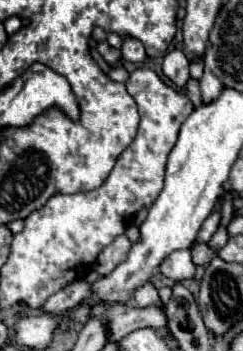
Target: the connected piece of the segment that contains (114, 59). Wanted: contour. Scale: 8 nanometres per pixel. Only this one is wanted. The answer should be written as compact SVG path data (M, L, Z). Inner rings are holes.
M106 41L104 43L100 43L98 45L98 51L100 51L100 55L104 57L104 61L108 63L108 65L116 65L120 59L122 59L122 53L118 51L118 49L114 49L114 47L110 47Z

